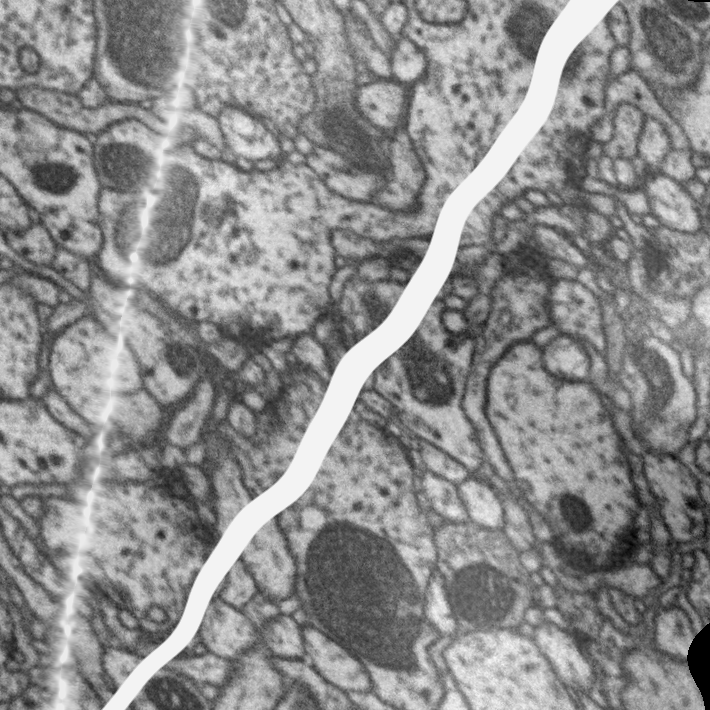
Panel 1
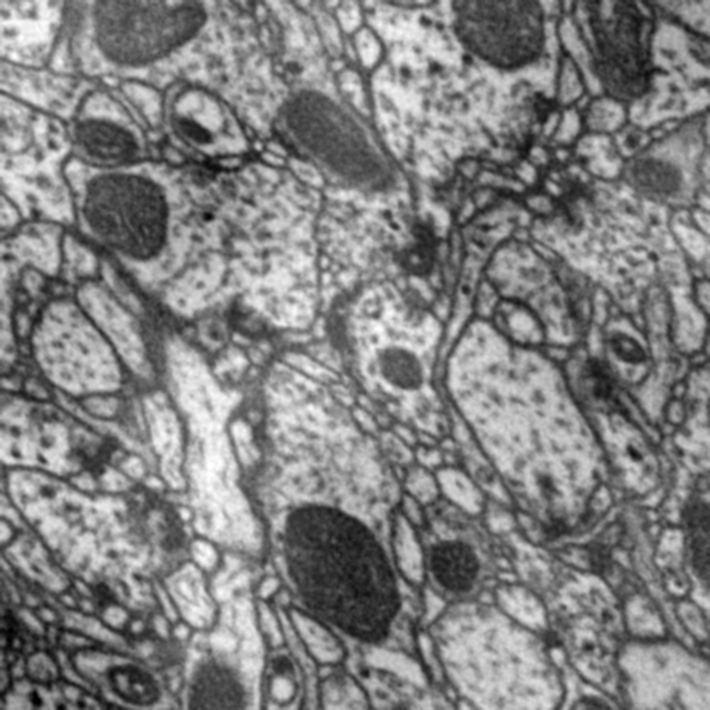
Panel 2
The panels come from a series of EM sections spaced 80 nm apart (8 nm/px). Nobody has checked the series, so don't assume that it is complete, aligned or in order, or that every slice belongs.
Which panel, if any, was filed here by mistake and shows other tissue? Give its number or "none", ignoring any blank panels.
none

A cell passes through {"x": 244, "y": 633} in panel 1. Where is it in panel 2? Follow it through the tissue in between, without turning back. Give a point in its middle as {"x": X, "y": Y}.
{"x": 188, "y": 587}

